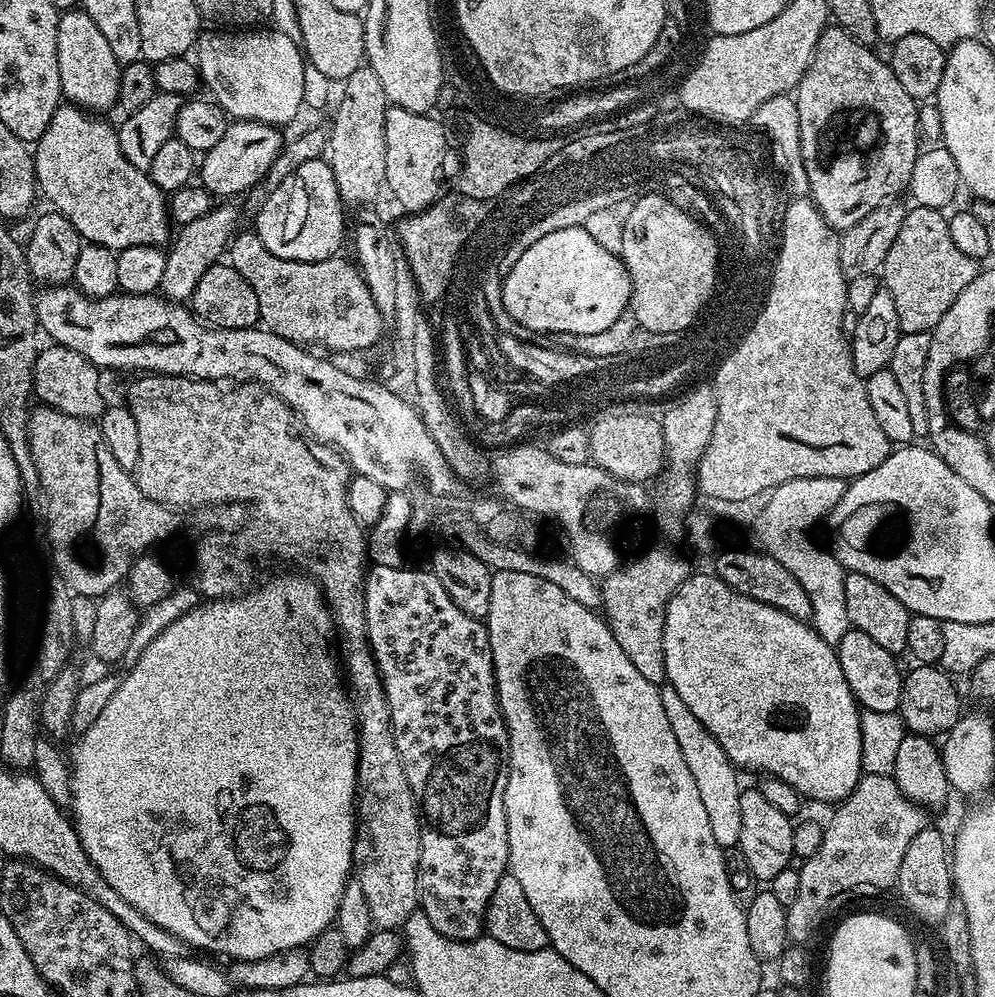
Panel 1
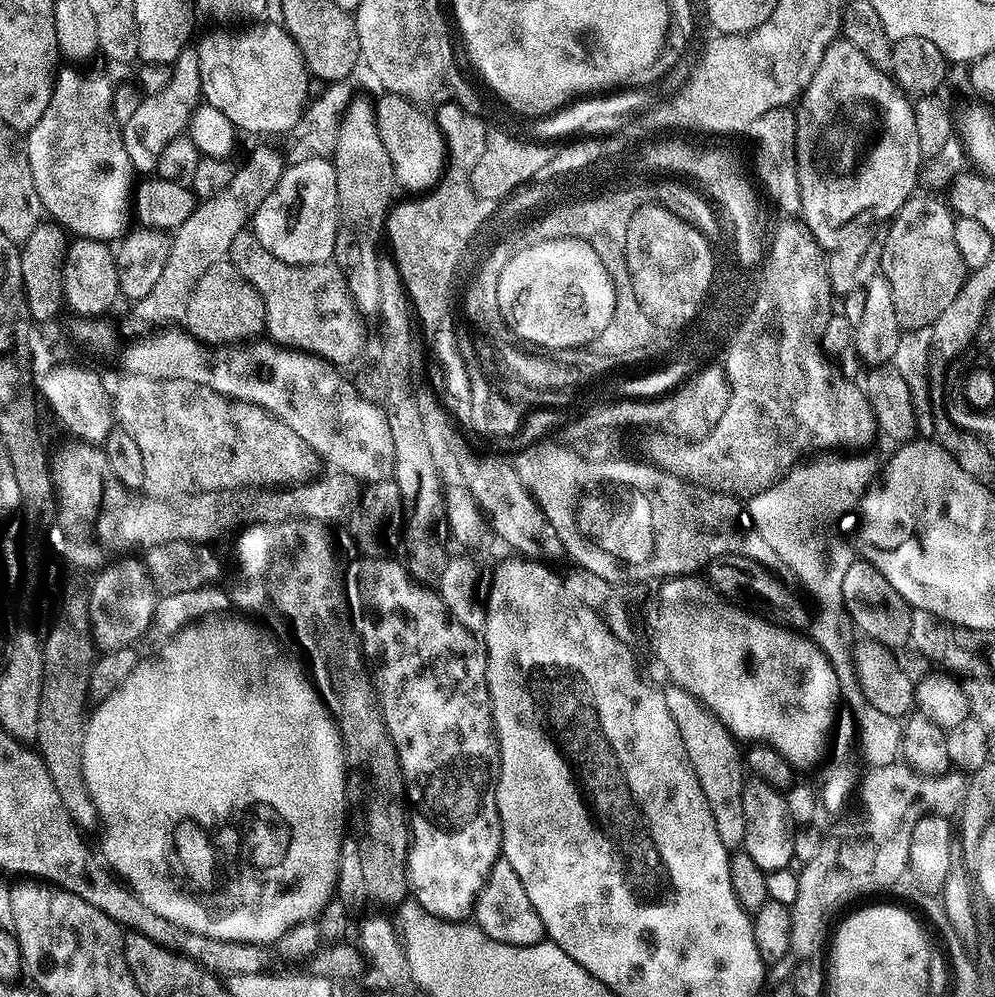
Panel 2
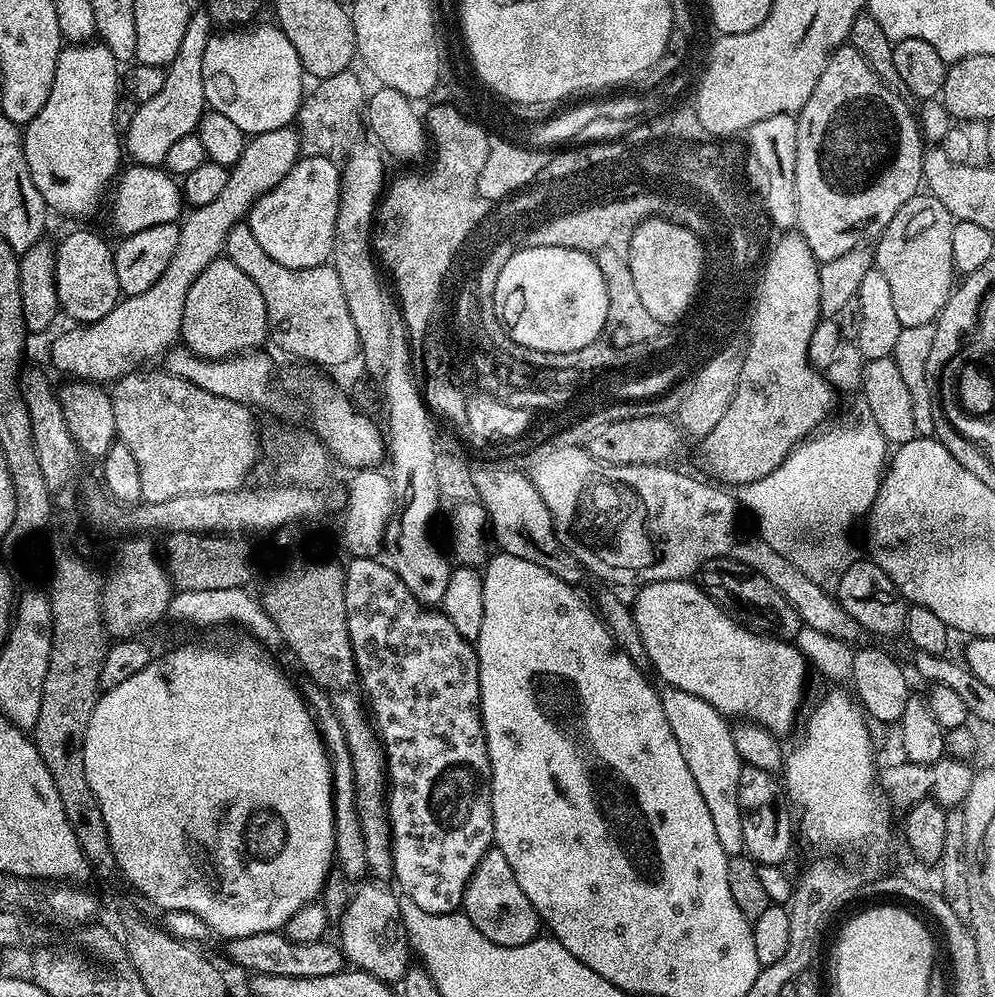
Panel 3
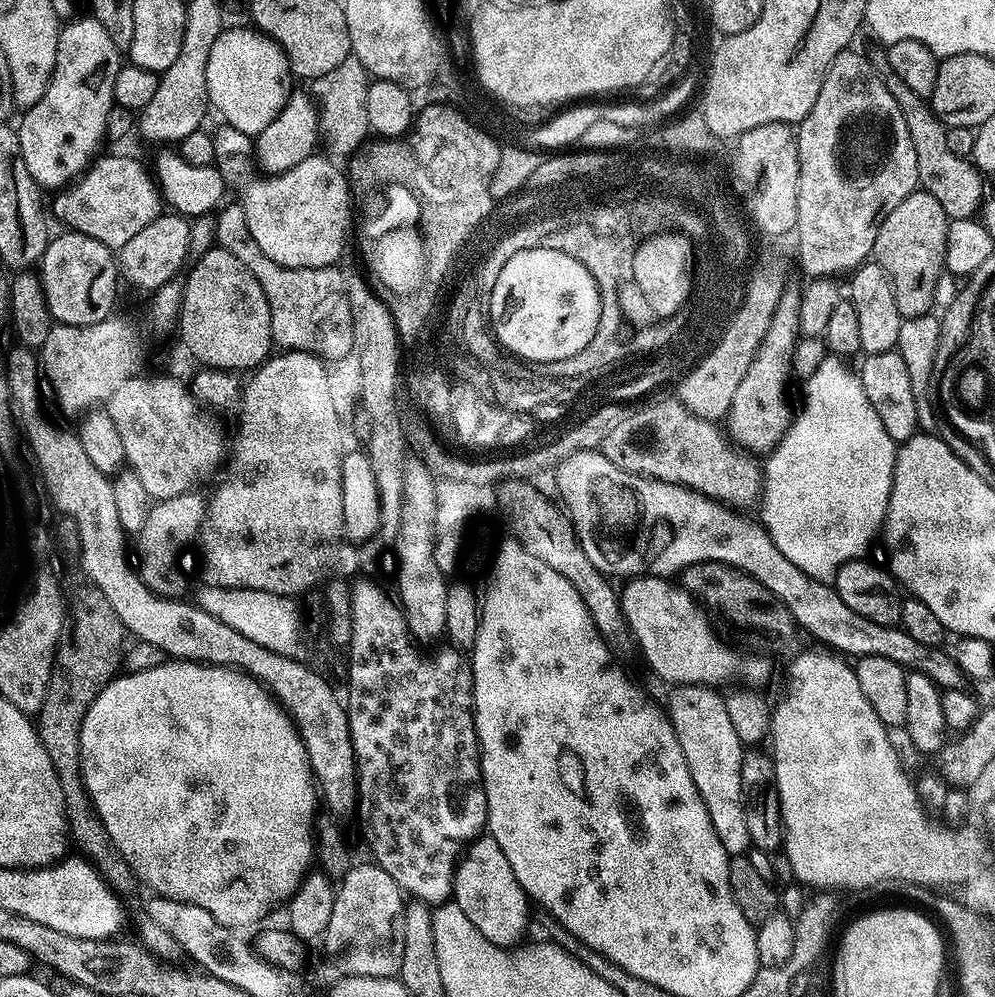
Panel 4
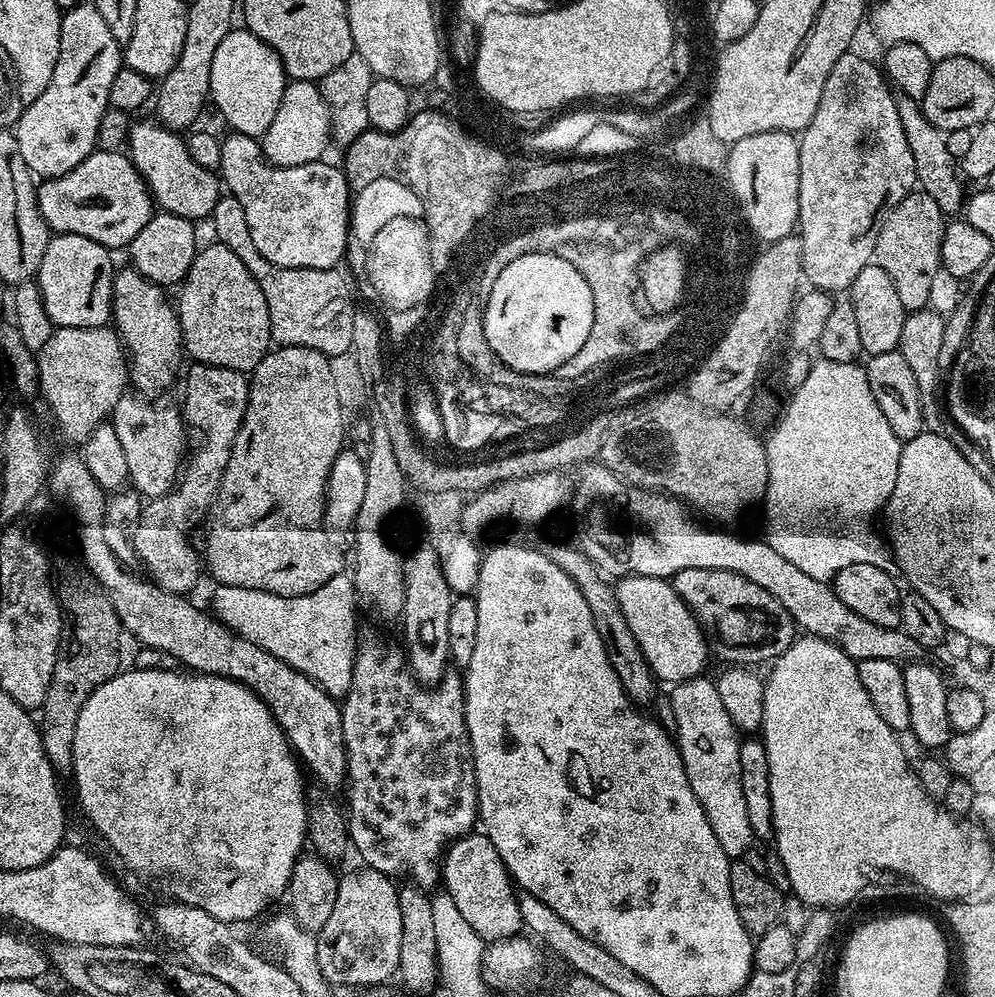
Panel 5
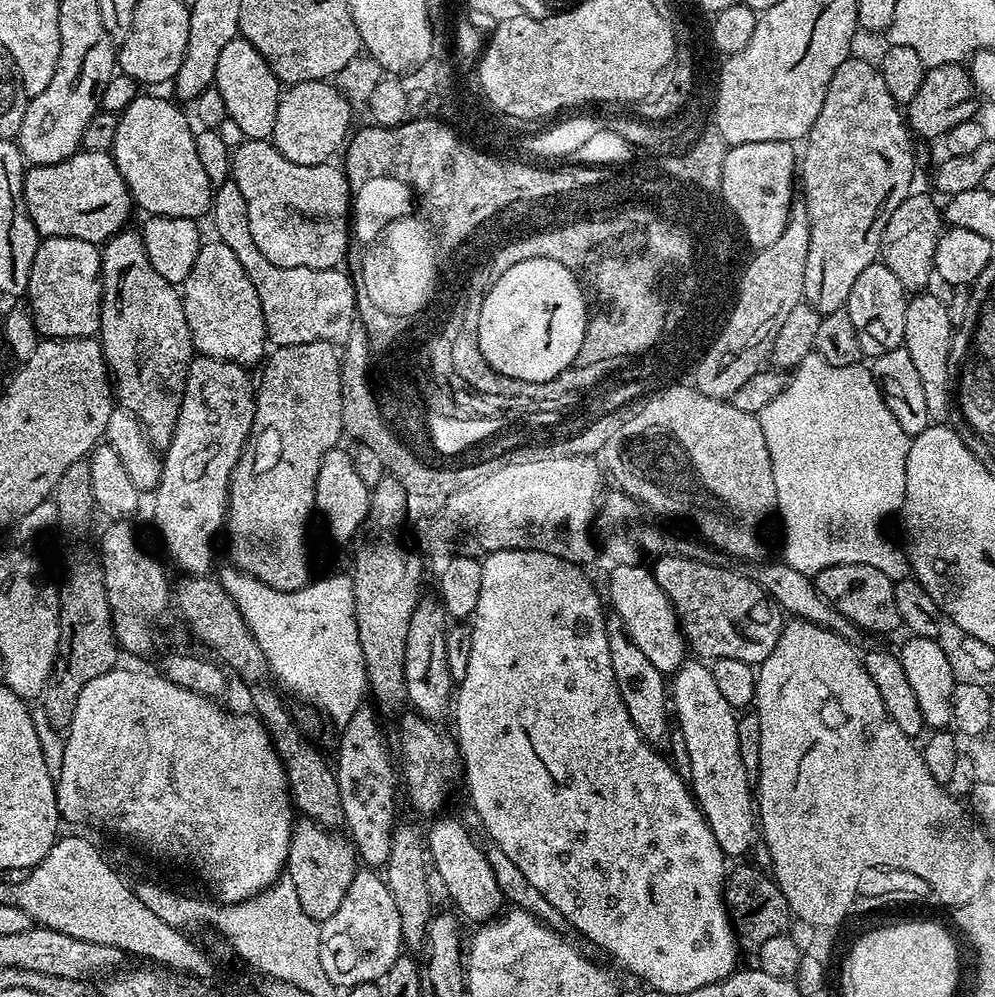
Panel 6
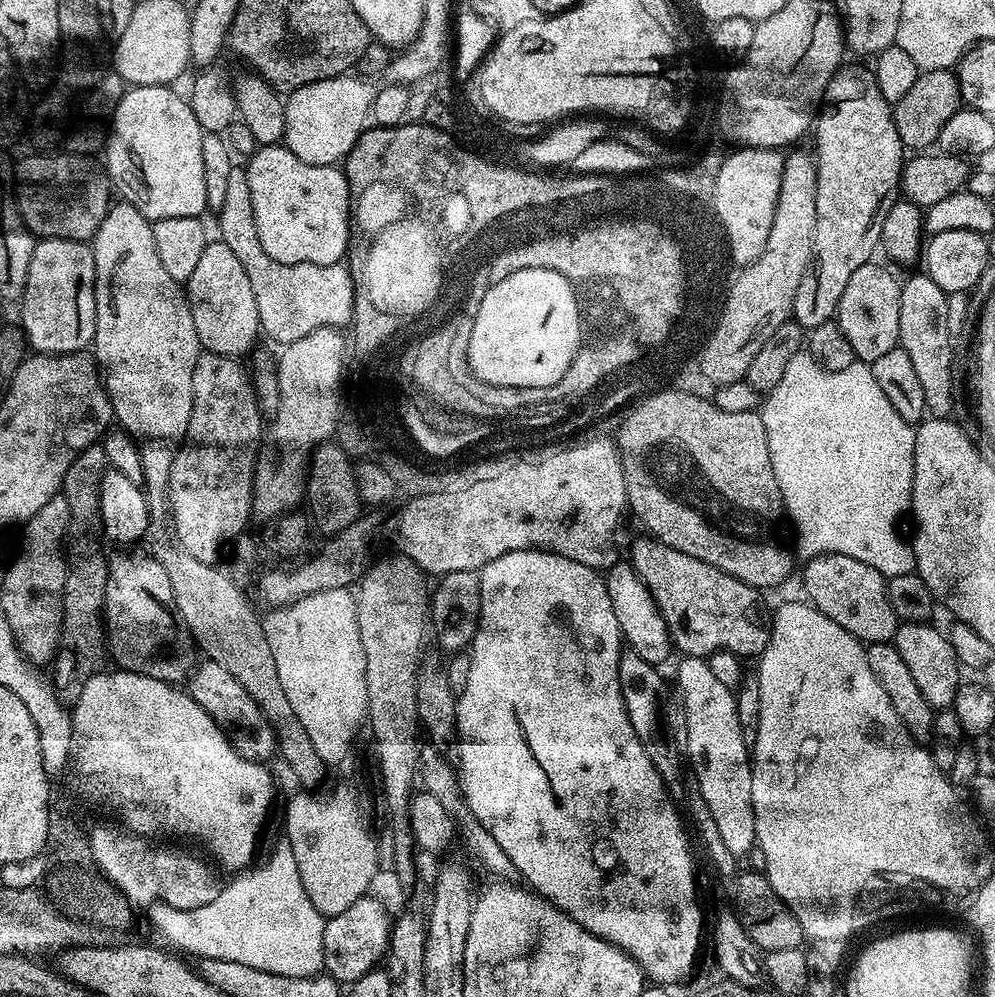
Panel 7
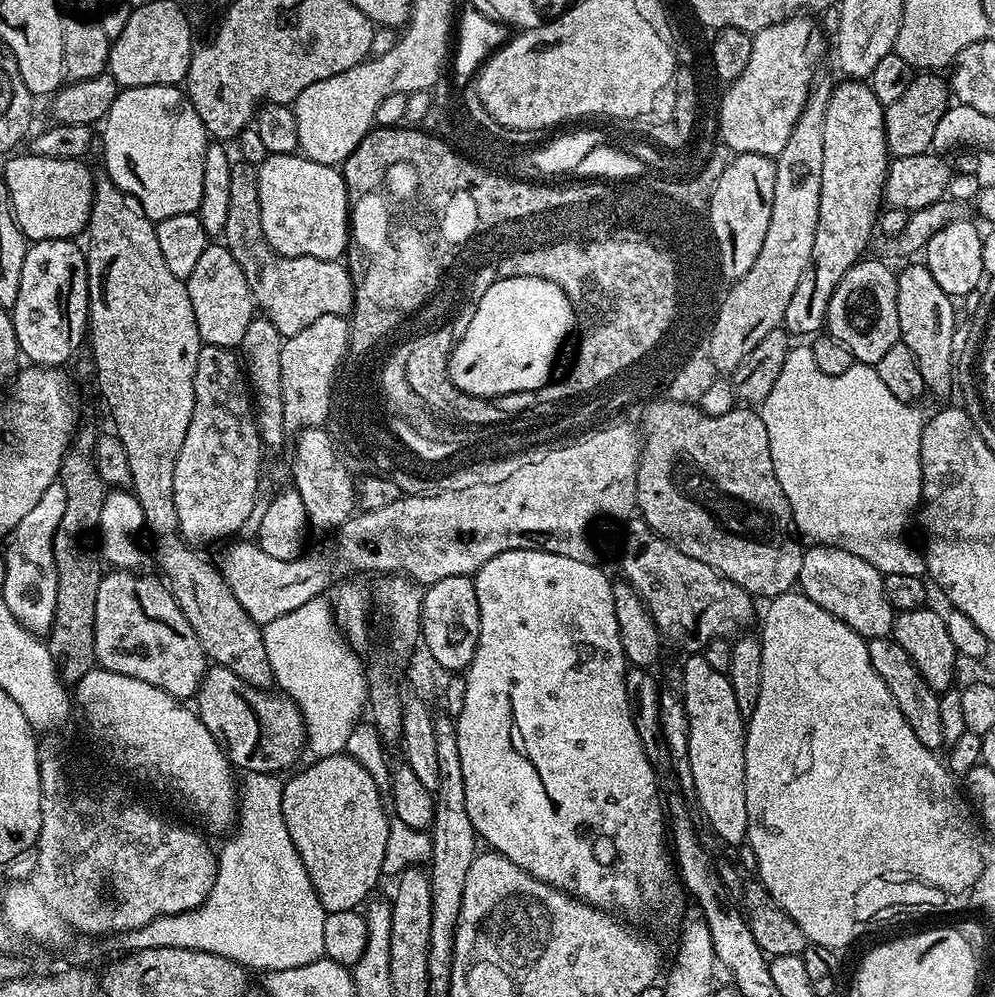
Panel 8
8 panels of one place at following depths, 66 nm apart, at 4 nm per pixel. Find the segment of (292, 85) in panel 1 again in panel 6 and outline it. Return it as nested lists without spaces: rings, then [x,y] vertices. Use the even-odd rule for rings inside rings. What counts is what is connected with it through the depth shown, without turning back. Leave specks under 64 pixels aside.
[[[237,36],[226,44],[221,57],[218,58],[214,86],[222,94],[223,104],[228,112],[227,117],[233,120],[243,137],[254,140],[271,137],[282,86],[270,71],[268,63],[254,50],[248,40]]]

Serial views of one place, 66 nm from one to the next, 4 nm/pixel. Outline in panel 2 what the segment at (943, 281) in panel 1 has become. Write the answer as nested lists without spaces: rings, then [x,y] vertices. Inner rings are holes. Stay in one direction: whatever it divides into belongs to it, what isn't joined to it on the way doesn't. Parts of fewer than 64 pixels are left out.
[[[913,195],[903,204],[886,230],[881,275],[890,282],[901,331],[924,329],[935,324],[937,318],[954,302],[967,280],[968,269],[955,245],[955,215],[949,205],[930,196]]]

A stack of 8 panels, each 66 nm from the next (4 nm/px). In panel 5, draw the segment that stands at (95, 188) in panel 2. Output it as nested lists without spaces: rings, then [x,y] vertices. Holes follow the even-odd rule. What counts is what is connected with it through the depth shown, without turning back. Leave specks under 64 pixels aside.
[[[78,2],[67,9],[60,17],[60,53],[58,62],[54,62],[54,75],[50,78],[50,86],[34,98],[21,111],[19,120],[14,125],[18,138],[18,150],[22,150],[22,158],[26,158],[26,166],[36,178],[61,176],[74,166],[82,163],[92,152],[97,151],[96,139],[98,126],[102,122],[102,114],[110,106],[110,85],[114,82],[114,74],[122,67],[122,46],[114,42],[114,34],[103,20],[102,14],[94,10],[91,2]]]

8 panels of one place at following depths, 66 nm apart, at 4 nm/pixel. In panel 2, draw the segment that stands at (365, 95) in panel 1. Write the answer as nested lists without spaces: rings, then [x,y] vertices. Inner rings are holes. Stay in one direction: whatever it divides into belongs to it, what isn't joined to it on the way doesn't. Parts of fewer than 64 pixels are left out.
[[[353,97],[341,116],[332,155],[335,166],[337,227],[332,262],[342,270],[351,296],[361,313],[375,313],[380,306],[376,240],[385,227],[390,198],[396,191],[393,164],[378,134],[375,103]]]

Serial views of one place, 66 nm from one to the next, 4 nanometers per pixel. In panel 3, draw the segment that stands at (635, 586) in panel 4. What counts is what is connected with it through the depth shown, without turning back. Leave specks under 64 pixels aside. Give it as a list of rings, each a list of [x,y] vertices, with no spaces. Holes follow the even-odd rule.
[[[691,579],[686,580],[653,580],[641,587],[640,592],[636,596],[636,602],[631,605],[633,618],[636,620],[638,630],[638,640],[644,643],[644,648],[648,651],[648,656],[652,659],[652,664],[656,667],[656,672],[665,681],[665,685],[677,688],[678,690],[686,690],[690,694],[694,694],[698,698],[702,698],[706,702],[710,702],[710,706],[714,706],[725,718],[733,718],[732,716],[740,716],[741,721],[760,724],[767,732],[773,734],[781,734],[780,732],[788,732],[796,724],[796,715],[800,712],[800,699],[804,696],[804,679],[810,671],[809,661],[805,659],[800,649],[795,643],[789,642],[787,639],[771,634],[765,634],[763,631],[755,630],[751,632],[744,624],[739,624],[734,617],[728,612],[723,612],[719,608],[717,601],[713,599],[709,593],[705,592],[699,583],[693,582]]]

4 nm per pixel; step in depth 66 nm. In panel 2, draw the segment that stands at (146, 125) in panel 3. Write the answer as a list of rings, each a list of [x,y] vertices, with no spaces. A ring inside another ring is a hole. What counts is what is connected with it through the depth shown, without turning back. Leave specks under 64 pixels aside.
[[[195,47],[184,48],[176,63],[171,65],[172,77],[166,90],[158,90],[158,94],[145,95],[137,112],[130,117],[130,122],[122,125],[124,149],[126,154],[130,154],[133,169],[137,173],[155,173],[163,148],[174,138],[182,135],[188,127],[188,119],[192,117],[193,110],[201,103],[198,56]]]

